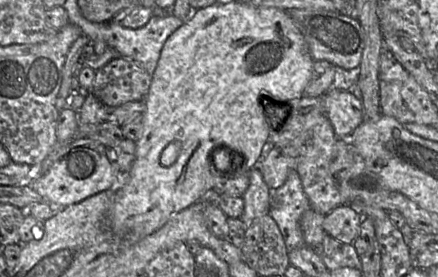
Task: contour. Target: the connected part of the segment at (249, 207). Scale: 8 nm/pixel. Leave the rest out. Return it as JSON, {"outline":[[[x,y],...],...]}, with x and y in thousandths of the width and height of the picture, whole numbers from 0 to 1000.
{"outline":[[[589,606],[568,621],[568,671],[555,700],[557,762],[548,783],[566,819],[582,787],[614,773],[616,682]]]}

